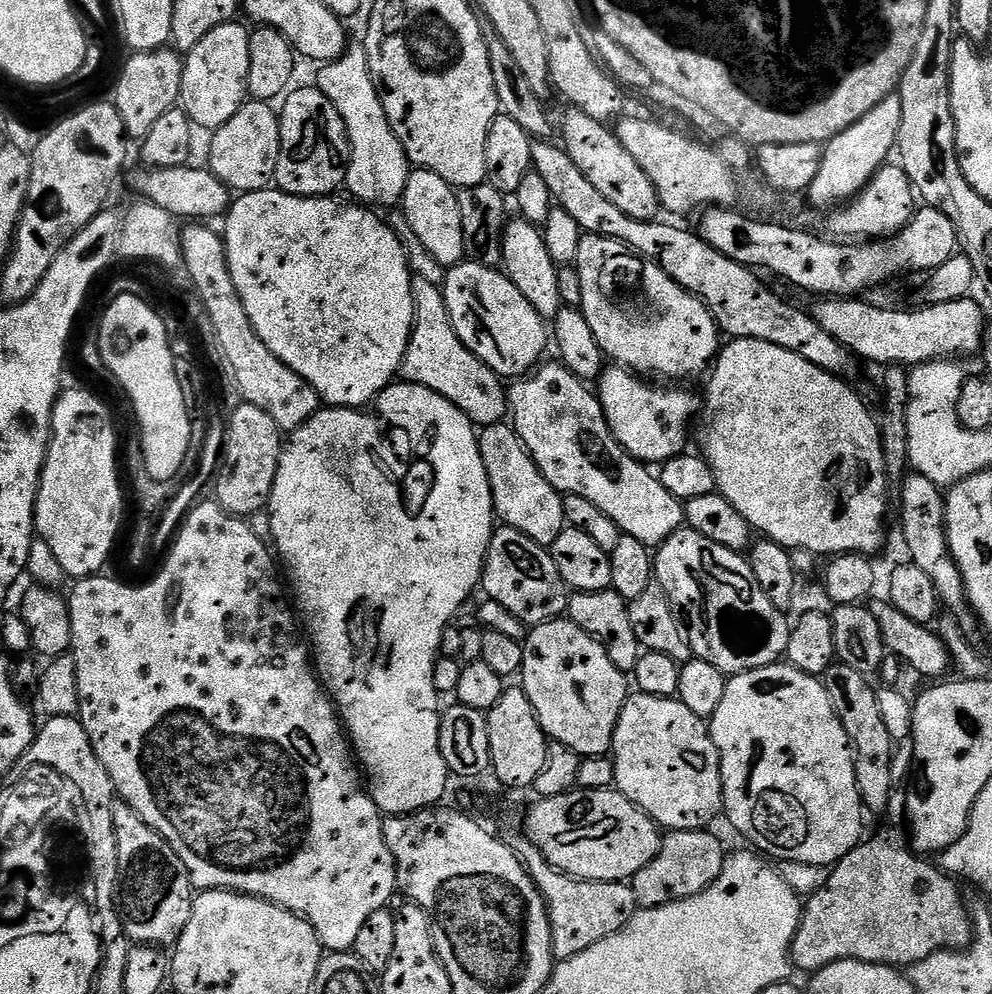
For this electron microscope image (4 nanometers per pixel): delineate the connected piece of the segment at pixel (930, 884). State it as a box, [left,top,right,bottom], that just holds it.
[790,828,974,974]

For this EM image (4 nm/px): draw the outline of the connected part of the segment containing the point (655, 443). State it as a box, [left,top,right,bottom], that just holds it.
[598,366,702,466]

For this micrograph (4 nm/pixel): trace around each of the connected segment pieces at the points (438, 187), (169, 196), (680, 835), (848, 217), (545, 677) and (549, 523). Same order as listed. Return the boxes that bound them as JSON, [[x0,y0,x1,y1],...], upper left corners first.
[[402,168,465,266],[132,166,233,222],[630,830,726,908],[828,166,918,241],[522,618,630,758],[478,422,566,546]]

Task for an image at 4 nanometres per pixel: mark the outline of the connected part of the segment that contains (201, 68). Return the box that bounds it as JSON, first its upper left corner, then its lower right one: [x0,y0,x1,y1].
[179,22,250,129]

